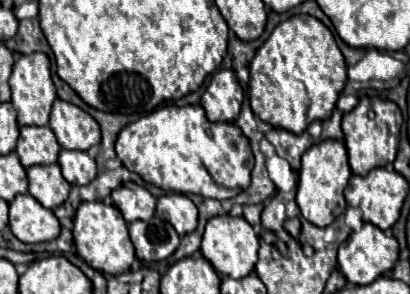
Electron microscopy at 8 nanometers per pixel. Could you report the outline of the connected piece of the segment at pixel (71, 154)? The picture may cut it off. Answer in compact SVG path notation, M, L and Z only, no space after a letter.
M60 150L58 164L62 168L62 176L74 186L74 184L88 184L96 178L98 166L94 158L90 158L82 150Z

